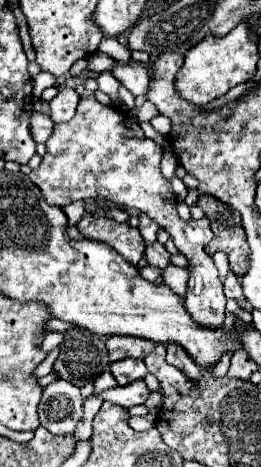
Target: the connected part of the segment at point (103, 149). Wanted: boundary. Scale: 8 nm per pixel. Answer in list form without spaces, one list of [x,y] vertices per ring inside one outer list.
[[[89,92],[79,100],[77,112],[71,122],[55,124],[53,136],[45,142],[47,154],[37,170],[29,174],[31,182],[39,186],[45,200],[53,206],[67,206],[75,200],[103,198],[113,204],[123,204],[145,212],[163,230],[167,230],[175,246],[189,258],[189,288],[185,296],[185,308],[193,322],[217,330],[225,320],[225,294],[223,282],[217,276],[217,268],[211,256],[205,252],[205,244],[211,242],[211,220],[181,220],[175,210],[175,194],[171,182],[163,178],[159,162],[163,148],[145,138],[137,122],[129,122],[127,116],[115,108],[97,102]]]

